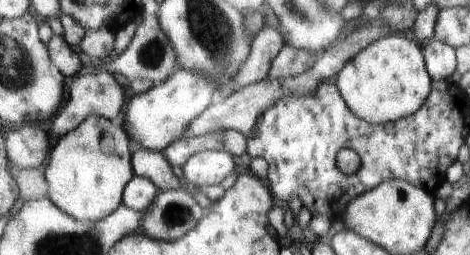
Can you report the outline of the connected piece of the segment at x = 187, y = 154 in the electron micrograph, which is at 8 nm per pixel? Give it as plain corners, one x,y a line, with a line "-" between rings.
210,133
203,136
185,136
174,140
168,148
164,148
163,156
171,167
183,167
186,161
202,150
224,150
221,134

